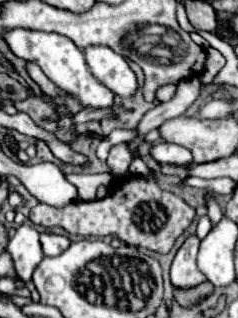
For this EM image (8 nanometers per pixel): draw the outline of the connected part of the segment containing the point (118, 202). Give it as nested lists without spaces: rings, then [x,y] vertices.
[[[130,178],[116,182],[114,190],[102,200],[92,202],[76,200],[70,206],[62,208],[36,204],[30,210],[28,220],[44,228],[60,226],[72,236],[94,236],[94,238],[116,236],[128,246],[152,250],[156,254],[168,254],[178,236],[192,224],[194,216],[196,210],[190,204],[186,204],[180,196],[162,190],[158,186],[158,178]]]

